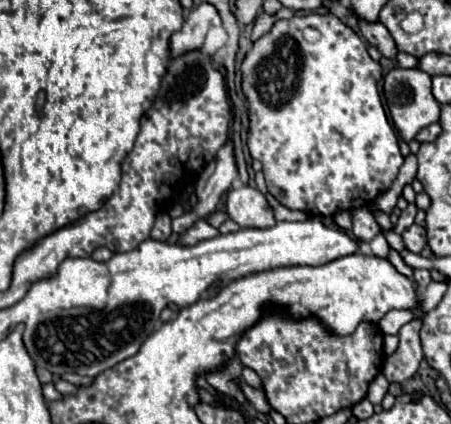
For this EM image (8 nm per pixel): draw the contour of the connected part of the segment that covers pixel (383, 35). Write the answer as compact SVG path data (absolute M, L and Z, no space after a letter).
M359 18L359 32L361 32L361 36L363 36L371 46L375 46L385 58L395 58L395 54L397 54L395 42L393 42L389 30L387 30L381 22L367 22L367 20Z

